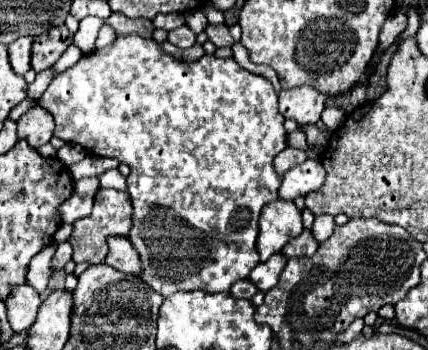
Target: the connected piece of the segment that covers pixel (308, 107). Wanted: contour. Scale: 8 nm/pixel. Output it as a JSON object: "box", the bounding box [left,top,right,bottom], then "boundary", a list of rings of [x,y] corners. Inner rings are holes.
{"box":[278,86,328,126],"boundary":[[[300,86],[292,90],[282,90],[278,94],[278,100],[280,100],[280,114],[304,126],[304,124],[316,124],[320,120],[328,96],[324,96],[316,88]]]}

